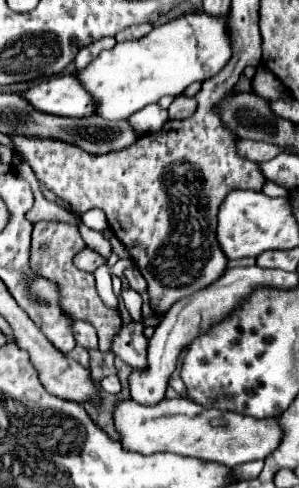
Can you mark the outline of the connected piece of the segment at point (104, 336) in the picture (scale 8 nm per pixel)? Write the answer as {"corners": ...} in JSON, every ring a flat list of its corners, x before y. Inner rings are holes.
{"corners":[[41,221,33,225,33,241,31,241,31,267,37,275,55,281,61,287,61,307,69,311,75,319,85,319,97,329,99,335,99,351,109,353,111,341,121,329,121,317,117,309,109,309,95,289,95,277,87,271,81,271,73,265,73,257,77,251,85,247,85,241,79,235,79,229,71,223,49,223]]}

